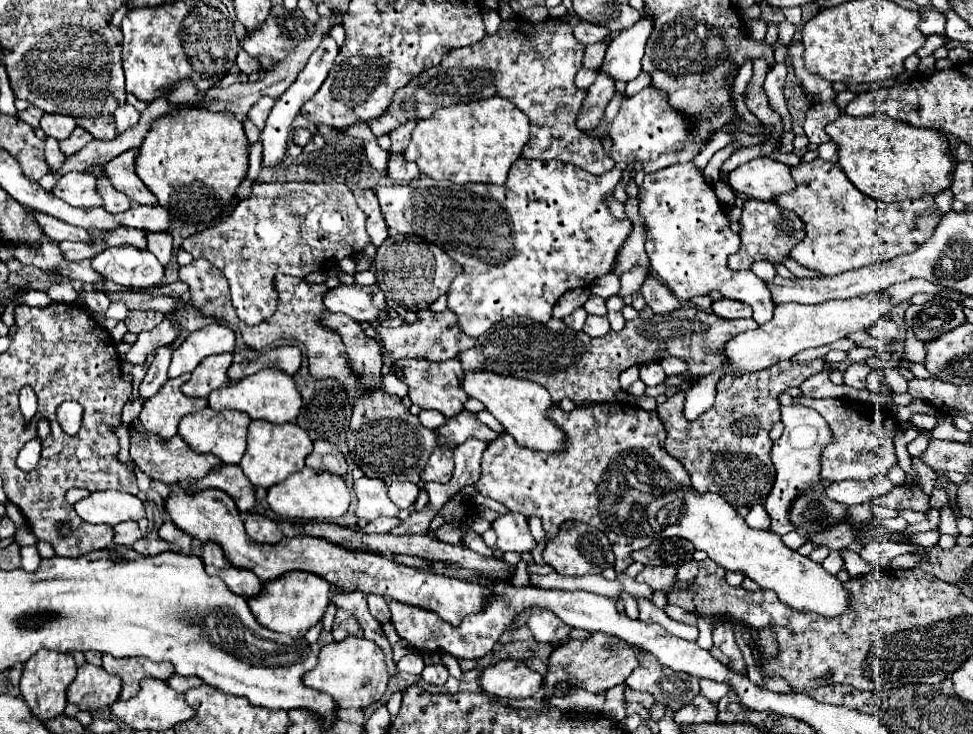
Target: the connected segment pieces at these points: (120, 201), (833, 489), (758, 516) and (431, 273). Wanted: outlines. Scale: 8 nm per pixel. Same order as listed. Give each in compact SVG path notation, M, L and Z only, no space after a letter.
M101 179L101 183L97 183L97 189L99 189L99 195L103 197L103 207L109 211L109 213L123 213L131 207L131 199L121 195L119 191L115 191L109 183L109 179Z
M875 475L871 481L855 481L855 479L845 479L831 483L825 493L829 499L851 507L857 503L867 503L869 499L877 495L885 495L893 489L893 483L885 475Z
M753 505L753 507L749 509L749 515L745 517L745 523L747 523L749 527L753 527L753 529L769 529L771 519L769 519L767 511L763 509L763 505Z
M405 235L387 237L385 243L377 249L375 257L375 275L379 289L385 293L387 301L407 309L421 309L421 307L427 309L437 297L447 293L459 269L461 267L453 263L453 259L445 255L445 251L437 249L437 245Z

